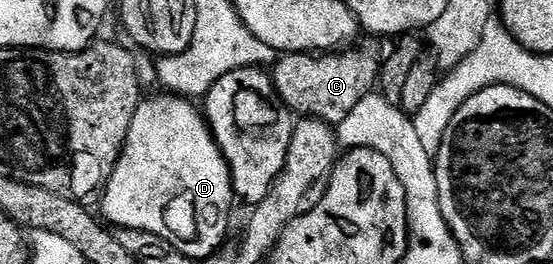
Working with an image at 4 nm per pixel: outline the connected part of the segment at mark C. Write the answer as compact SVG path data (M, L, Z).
M364 46L361 50L356 49L324 52L319 56L283 55L270 70L275 97L296 116L318 118L321 122L329 124L337 124L345 120L360 100L373 93L382 65L381 55L376 55L374 47Z

